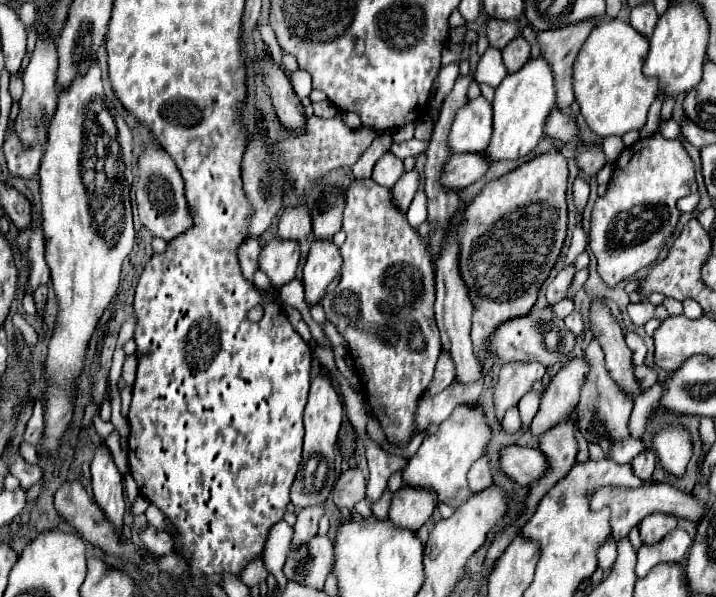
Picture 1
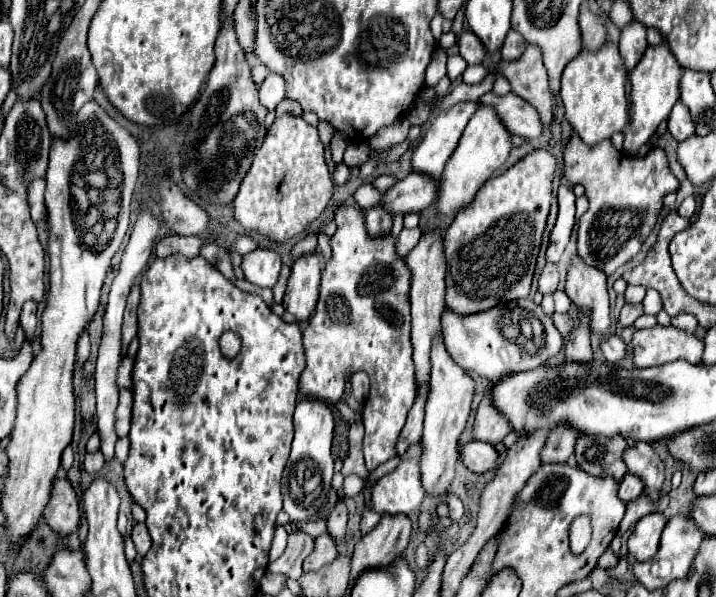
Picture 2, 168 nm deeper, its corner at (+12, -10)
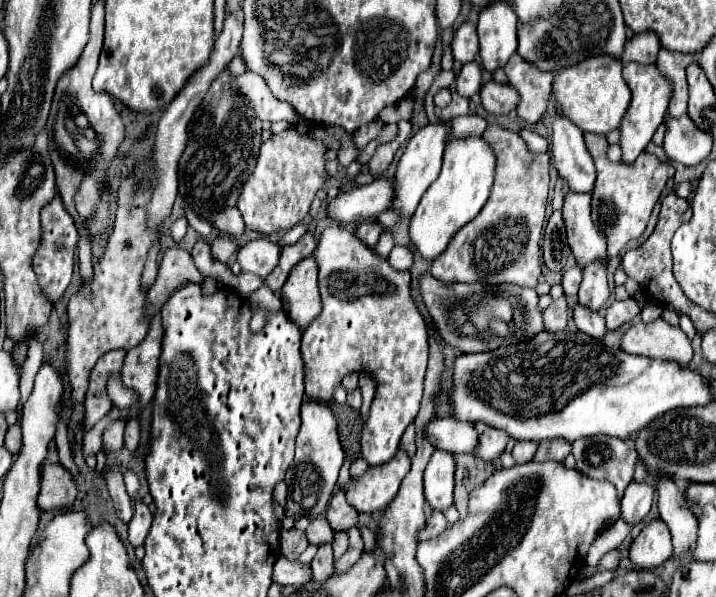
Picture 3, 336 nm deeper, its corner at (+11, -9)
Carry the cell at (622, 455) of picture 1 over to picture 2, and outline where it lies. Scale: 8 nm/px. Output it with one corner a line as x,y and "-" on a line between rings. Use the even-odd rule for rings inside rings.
636,442
634,446
626,448
624,464
628,466
628,472
642,478
642,482
646,484
646,492
652,494
652,498
660,496
660,488
664,482
664,464
650,448
650,444

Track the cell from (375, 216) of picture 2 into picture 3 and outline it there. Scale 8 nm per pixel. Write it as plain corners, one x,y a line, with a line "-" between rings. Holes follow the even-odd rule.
361,223
355,231
355,235
367,245
367,247
375,247
375,243
379,241
381,235
381,227
377,223

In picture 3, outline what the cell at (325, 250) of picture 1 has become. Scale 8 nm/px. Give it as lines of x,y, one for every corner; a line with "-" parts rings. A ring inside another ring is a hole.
313,257
299,261
291,269
285,285
281,287
281,297
283,297
283,311
301,331
321,313
317,263

